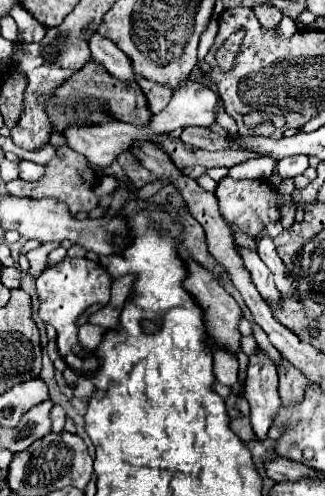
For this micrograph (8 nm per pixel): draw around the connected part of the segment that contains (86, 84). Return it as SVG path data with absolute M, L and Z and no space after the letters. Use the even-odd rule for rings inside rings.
M88 60L86 66L82 66L82 70L70 76L46 100L46 114L50 118L52 132L60 132L60 134L64 134L64 130L74 124L76 126L106 124L106 112L110 114L110 118L128 122L134 126L144 126L152 118L140 86L136 82L118 82L96 60Z

